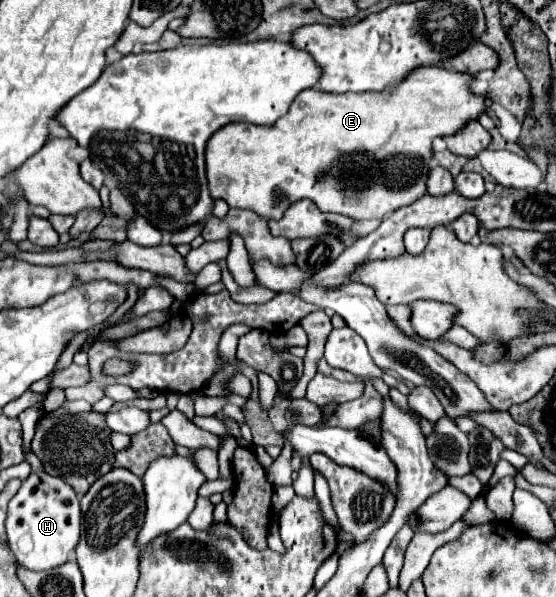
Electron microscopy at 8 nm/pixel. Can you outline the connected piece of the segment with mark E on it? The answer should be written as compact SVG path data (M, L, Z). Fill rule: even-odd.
M425 66L415 70L411 76L407 76L399 86L385 90L385 92L343 92L343 96L331 96L331 92L319 92L315 88L307 88L297 94L297 98L291 102L289 112L279 118L273 126L255 126L255 124L227 124L227 128L219 128L215 136L207 142L205 152L205 164L207 164L207 180L209 180L209 192L211 198L223 198L231 208L249 208L257 212L259 216L271 220L281 218L285 208L301 198L311 198L321 212L337 212L343 216L349 216L353 220L381 220L387 214L395 212L397 208L409 206L415 200L419 200L423 194L427 194L427 176L429 176L429 164L431 162L431 142L437 136L453 134L463 128L463 124L469 124L471 120L477 120L479 114L485 114L487 110L487 98L481 94L471 92L471 74L461 72L447 72L443 66Z

